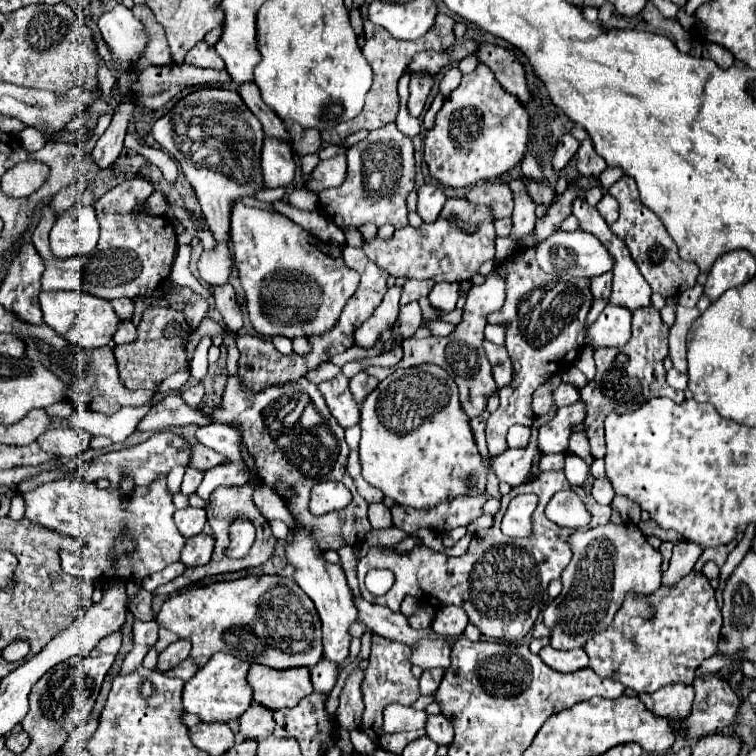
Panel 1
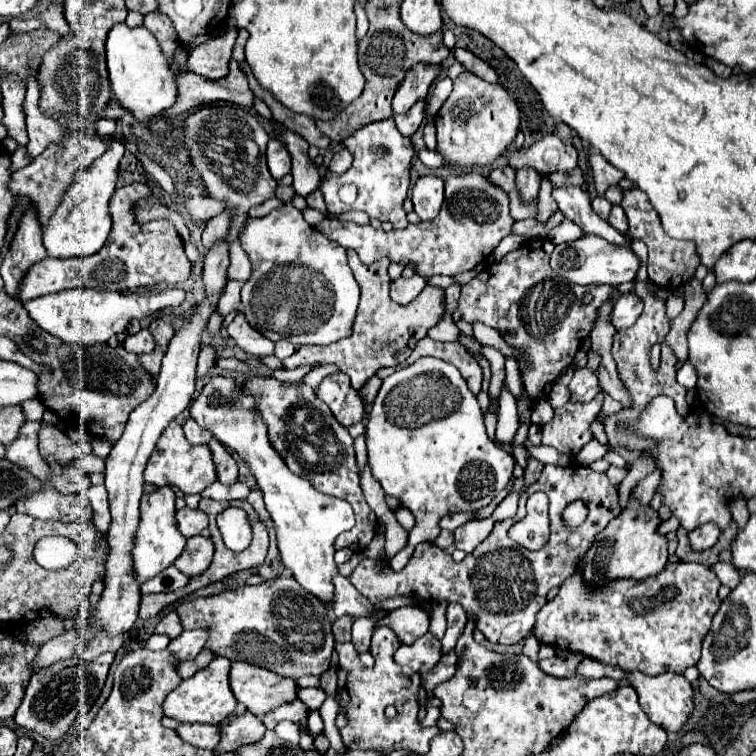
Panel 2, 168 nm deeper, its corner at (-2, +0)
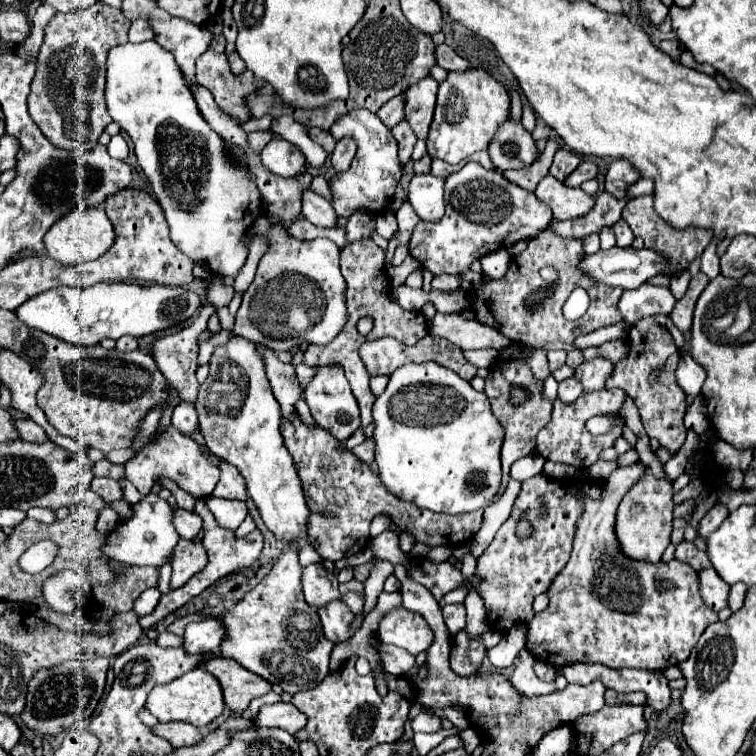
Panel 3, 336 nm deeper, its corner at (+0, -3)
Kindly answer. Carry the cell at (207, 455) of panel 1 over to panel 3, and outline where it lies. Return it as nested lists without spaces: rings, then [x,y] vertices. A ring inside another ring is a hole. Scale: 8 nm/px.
[[[227,461],[219,463],[221,469],[221,479],[213,491],[215,497],[225,497],[225,499],[247,499],[247,489],[241,473]]]

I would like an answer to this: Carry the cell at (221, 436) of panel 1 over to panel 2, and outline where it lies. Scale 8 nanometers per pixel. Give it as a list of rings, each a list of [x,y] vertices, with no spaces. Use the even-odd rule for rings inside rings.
[[[189,418],[183,424],[183,432],[185,432],[185,438],[191,444],[209,444],[211,442],[211,432],[209,430],[203,430],[201,426],[197,426],[197,422],[193,418]]]

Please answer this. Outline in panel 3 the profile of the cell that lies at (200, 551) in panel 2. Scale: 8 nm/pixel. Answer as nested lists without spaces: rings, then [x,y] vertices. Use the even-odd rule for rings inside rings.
[[[181,539],[177,545],[177,553],[173,555],[171,567],[171,587],[179,589],[183,587],[193,575],[197,575],[207,563],[207,551],[199,541],[187,541]]]

